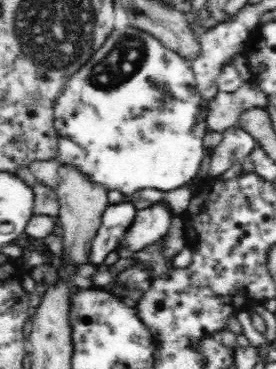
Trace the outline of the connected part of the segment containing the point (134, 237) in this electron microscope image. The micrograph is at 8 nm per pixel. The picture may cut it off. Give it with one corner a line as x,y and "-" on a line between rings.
164,201
153,203
149,207
138,210
136,219
134,219
130,231
126,233
126,239
120,245
118,252
125,249
129,252
136,253
148,247
148,245
156,244
157,241
162,240
167,235
168,229
171,227
172,216
174,215
171,207
166,205

